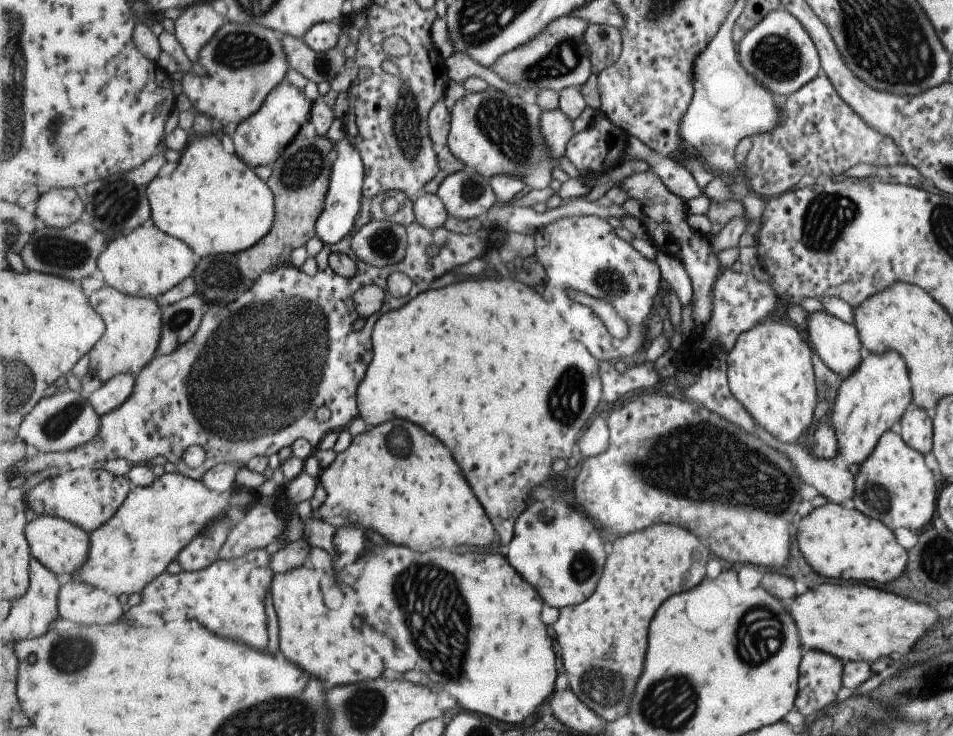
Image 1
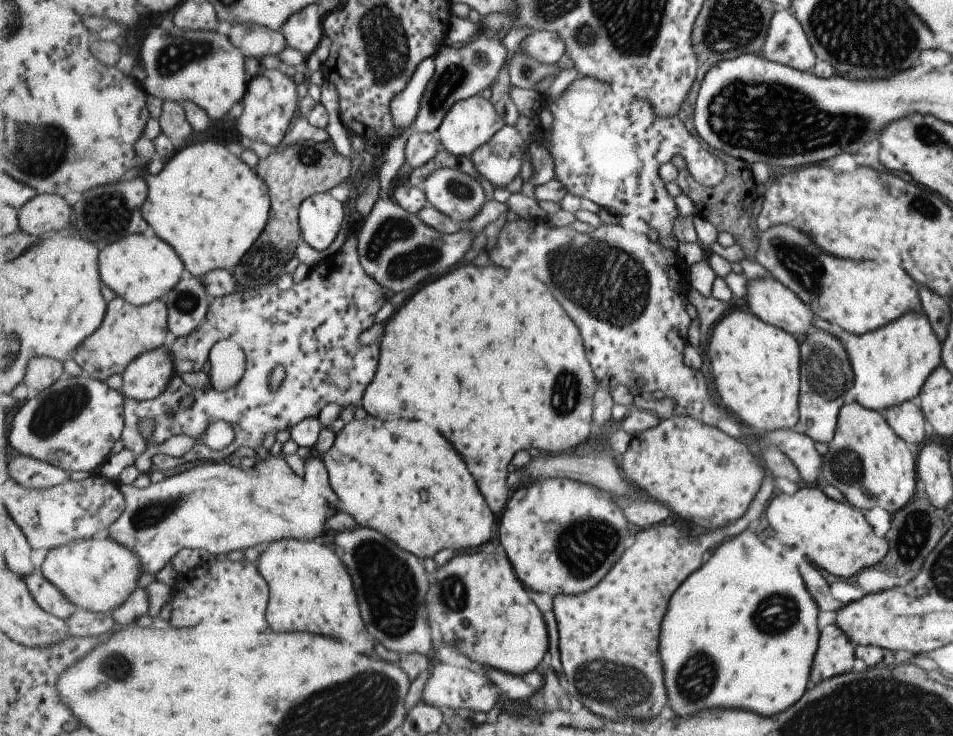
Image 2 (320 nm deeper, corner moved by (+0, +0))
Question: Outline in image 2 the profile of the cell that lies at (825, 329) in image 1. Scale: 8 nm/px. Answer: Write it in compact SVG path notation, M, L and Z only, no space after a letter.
M771 276L748 279L746 304L759 320L767 324L774 324L775 327L790 332L793 336L803 337L807 331L814 328L811 318L815 314L810 311L810 308L807 308L801 298L796 297L794 292L785 288Z

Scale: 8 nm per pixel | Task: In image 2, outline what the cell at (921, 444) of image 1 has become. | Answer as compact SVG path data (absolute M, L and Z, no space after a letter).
M916 398L886 408L883 414L889 428L907 444L921 446L925 438L923 415Z

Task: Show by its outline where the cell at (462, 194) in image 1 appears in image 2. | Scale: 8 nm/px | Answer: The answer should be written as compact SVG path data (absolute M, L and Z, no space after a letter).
M438 168L423 189L429 203L460 225L475 218L487 200L481 182L456 168Z

